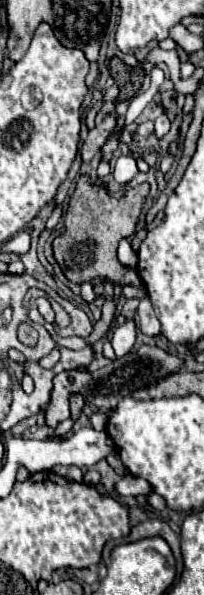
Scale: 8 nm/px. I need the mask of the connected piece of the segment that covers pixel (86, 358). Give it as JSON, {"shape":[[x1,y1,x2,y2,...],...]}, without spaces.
{"shape":[[86,347,82,351,66,351,66,349,62,349,62,355,72,355,72,369,88,367,94,361,94,351,90,347]]}

